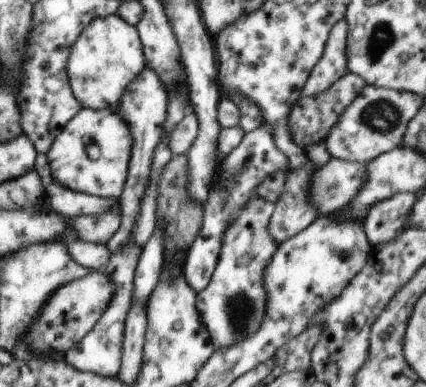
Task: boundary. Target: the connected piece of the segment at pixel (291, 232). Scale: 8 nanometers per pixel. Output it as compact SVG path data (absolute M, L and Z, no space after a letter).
M308 160L308 166L289 171L285 190L270 218L268 231L278 246L305 230L316 218L316 208L307 202L307 186L317 168Z

